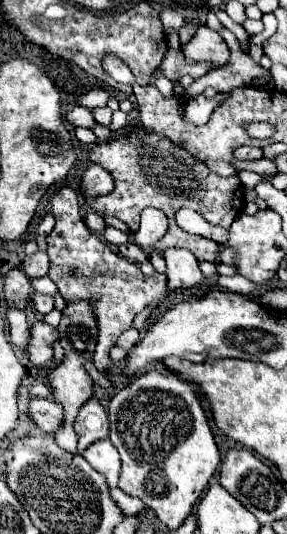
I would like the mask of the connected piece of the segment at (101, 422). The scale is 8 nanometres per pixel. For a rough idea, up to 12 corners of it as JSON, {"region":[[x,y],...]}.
{"region":[[90,397],[74,421],[78,453],[108,437],[108,415]]}

